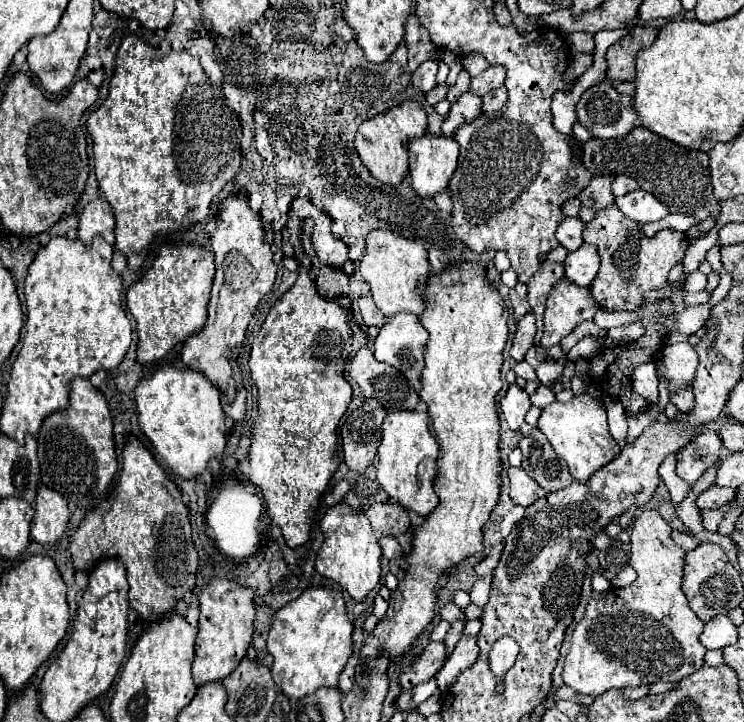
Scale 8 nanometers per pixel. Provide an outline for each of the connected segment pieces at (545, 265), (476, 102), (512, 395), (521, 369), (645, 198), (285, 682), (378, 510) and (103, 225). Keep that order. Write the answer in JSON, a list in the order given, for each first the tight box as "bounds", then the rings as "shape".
[{"bounds":[529,261,565,339],"shape":[[[543,261],[541,267],[537,269],[537,273],[529,279],[529,303],[535,311],[537,317],[537,339],[541,337],[541,329],[543,329],[543,311],[545,311],[545,301],[549,297],[549,293],[553,291],[553,287],[557,285],[557,281],[565,279],[563,275],[563,265],[561,263],[551,263],[551,261]]]},{"bounds":[443,89,481,135],"shape":[[[469,89],[451,105],[449,115],[443,121],[443,135],[455,135],[461,123],[475,119],[477,115],[481,115],[481,97],[473,95],[473,91]]]},{"bounds":[499,385,531,431],"shape":[[[509,385],[505,397],[501,399],[499,405],[501,405],[501,413],[503,413],[509,429],[517,431],[525,421],[531,401],[529,401],[529,395],[519,385]]]},{"bounds":[513,361,537,381],"shape":[[[521,361],[521,363],[517,363],[515,367],[513,367],[513,371],[519,375],[519,377],[523,377],[523,379],[531,379],[531,381],[537,381],[537,375],[535,375],[535,369],[527,363],[527,361]]]},{"bounds":[615,189,669,223],"shape":[[[635,189],[623,197],[617,197],[615,205],[629,219],[639,221],[639,223],[653,223],[653,221],[663,219],[669,213],[669,209],[663,203],[659,203],[653,195],[649,195],[643,189]]]},{"bounds":[267,587,353,699],"shape":[[[309,587],[295,601],[289,601],[273,615],[267,651],[273,655],[273,679],[287,697],[301,699],[317,687],[337,687],[339,673],[353,653],[353,623],[345,611],[345,599],[339,589]]]},{"bounds":[365,501,409,537],"shape":[[[397,501],[375,503],[365,511],[365,517],[371,521],[373,531],[379,537],[383,535],[397,537],[409,529],[409,515]]]},{"bounds":[79,197,115,243],"shape":[[[99,197],[87,203],[79,217],[79,239],[83,243],[91,243],[95,235],[103,235],[107,229],[115,227],[115,217],[111,205]]]}]

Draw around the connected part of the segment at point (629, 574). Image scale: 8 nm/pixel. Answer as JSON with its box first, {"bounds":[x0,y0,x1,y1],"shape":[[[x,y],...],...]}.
{"bounds":[611,565,637,588],"shape":[[[627,565],[611,580],[611,585],[615,588],[626,587],[635,581],[636,578],[637,574],[635,570],[630,565]]]}

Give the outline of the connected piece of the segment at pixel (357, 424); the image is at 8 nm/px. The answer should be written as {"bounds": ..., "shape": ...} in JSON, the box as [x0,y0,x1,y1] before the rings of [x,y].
{"bounds":[341,399,387,471],"shape":[[[367,399],[341,425],[343,459],[349,469],[363,471],[373,463],[381,441],[381,425],[385,413],[387,411],[375,403],[375,399]]]}

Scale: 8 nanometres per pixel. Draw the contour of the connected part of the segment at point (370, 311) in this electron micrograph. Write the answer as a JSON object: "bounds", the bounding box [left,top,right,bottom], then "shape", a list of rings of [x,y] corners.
{"bounds":[359,295,385,327],"shape":[[[363,295],[359,299],[359,309],[361,309],[361,317],[365,321],[365,325],[375,325],[375,327],[383,327],[385,317],[381,315],[381,311],[375,307],[371,295]]]}

